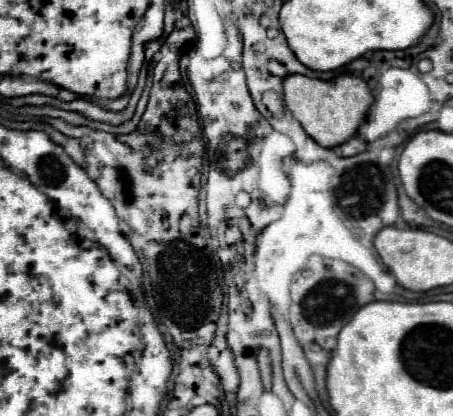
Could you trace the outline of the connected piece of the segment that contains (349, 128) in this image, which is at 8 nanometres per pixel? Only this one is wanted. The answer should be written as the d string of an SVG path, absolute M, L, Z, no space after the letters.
M297 73L287 75L283 79L283 95L291 115L303 125L307 135L313 137L321 147L335 147L351 139L357 133L367 109L373 103L371 89L355 73L343 73L331 81L321 81Z

